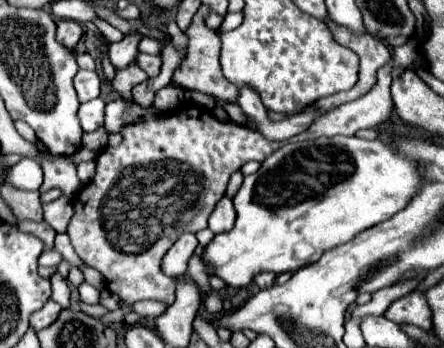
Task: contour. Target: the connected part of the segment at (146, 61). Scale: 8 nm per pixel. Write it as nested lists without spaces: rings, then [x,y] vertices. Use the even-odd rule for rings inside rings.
[[[140,53],[136,57],[136,65],[140,65],[140,69],[144,69],[148,73],[148,77],[156,77],[160,73],[160,57]]]

